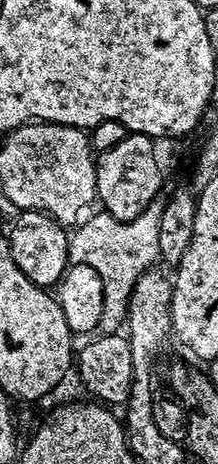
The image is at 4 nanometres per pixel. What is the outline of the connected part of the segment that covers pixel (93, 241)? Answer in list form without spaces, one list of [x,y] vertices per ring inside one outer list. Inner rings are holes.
[[[158,196],[143,213],[130,222],[120,222],[115,220],[115,216],[104,212],[90,213],[69,234],[70,263],[95,268],[103,282],[105,315],[100,324],[102,331],[116,331],[120,327],[117,325],[120,322],[122,325],[126,321],[129,312],[129,297],[139,276],[143,276],[143,272],[150,269],[160,259],[159,220],[163,216],[164,207],[165,198]]]

